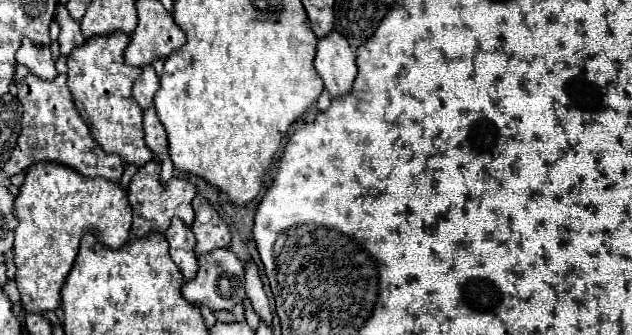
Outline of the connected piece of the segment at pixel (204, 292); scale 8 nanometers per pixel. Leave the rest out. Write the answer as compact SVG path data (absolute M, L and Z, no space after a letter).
M216 249L216 251L210 251L208 255L198 257L198 273L192 281L184 283L182 297L188 303L206 305L212 311L232 309L236 303L240 303L246 297L246 293L244 293L244 263L230 249Z

